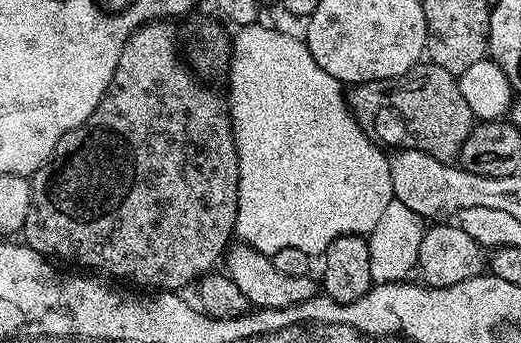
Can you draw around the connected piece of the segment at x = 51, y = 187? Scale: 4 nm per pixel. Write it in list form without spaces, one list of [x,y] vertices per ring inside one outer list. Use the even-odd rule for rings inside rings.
[[[167,20],[145,22],[129,36],[127,46],[117,60],[110,92],[103,97],[101,104],[97,104],[89,120],[85,120],[76,130],[70,130],[65,136],[61,136],[57,148],[50,154],[47,163],[35,171],[30,179],[31,207],[21,231],[22,241],[41,255],[76,262],[79,265],[76,267],[98,272],[100,275],[112,274],[115,278],[128,278],[139,286],[151,286],[147,288],[154,288],[159,292],[182,291],[182,286],[189,285],[191,281],[192,285],[204,274],[212,273],[218,267],[215,266],[218,262],[220,265],[221,259],[227,254],[233,242],[239,207],[239,157],[231,127],[228,99],[224,95],[222,98],[217,91],[202,86],[187,71],[186,64],[179,59],[179,50],[175,47],[175,30],[171,26],[174,25]]]

